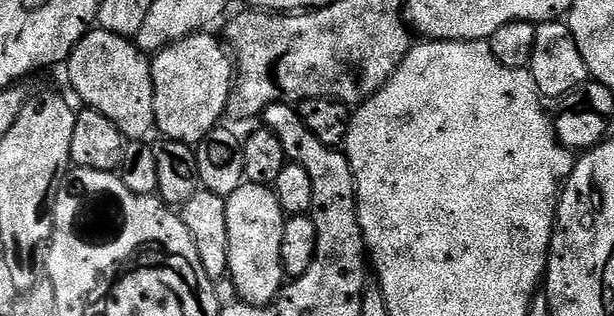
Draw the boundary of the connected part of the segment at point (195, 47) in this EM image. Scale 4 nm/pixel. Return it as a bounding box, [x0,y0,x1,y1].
[151,32,235,147]

